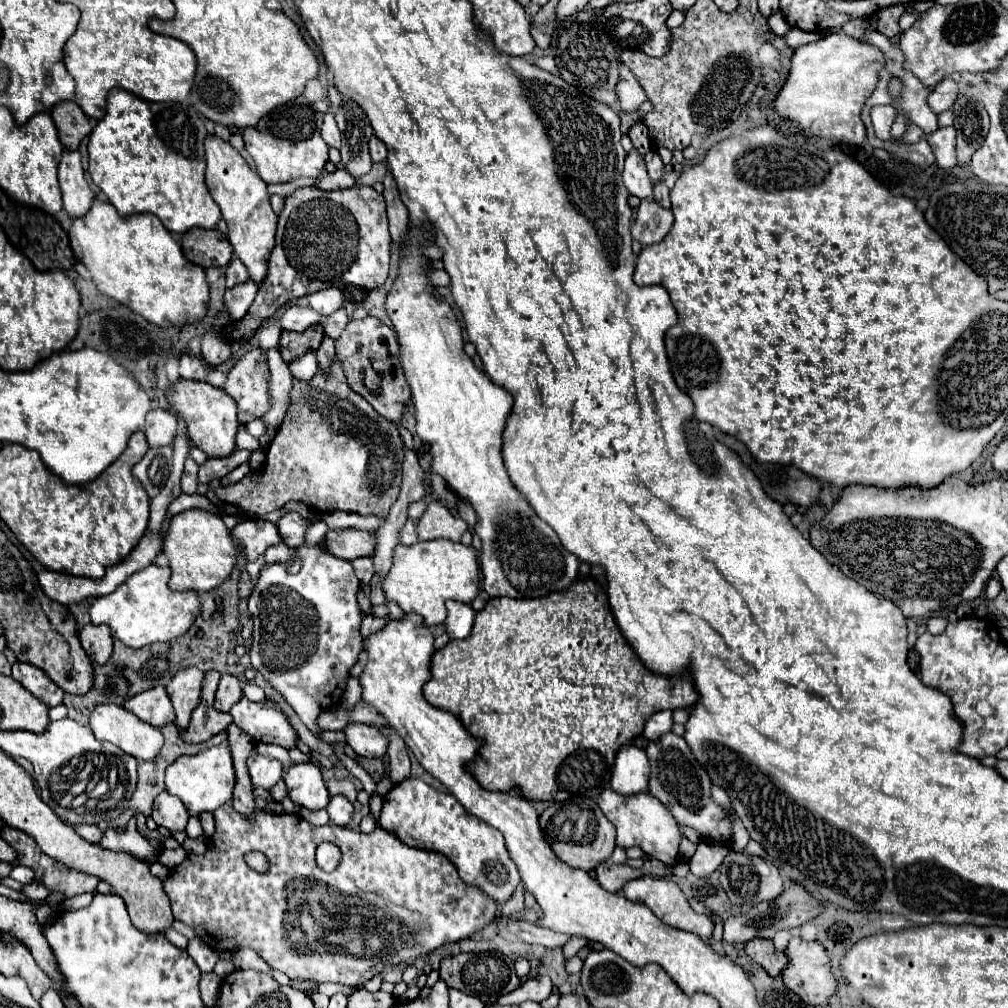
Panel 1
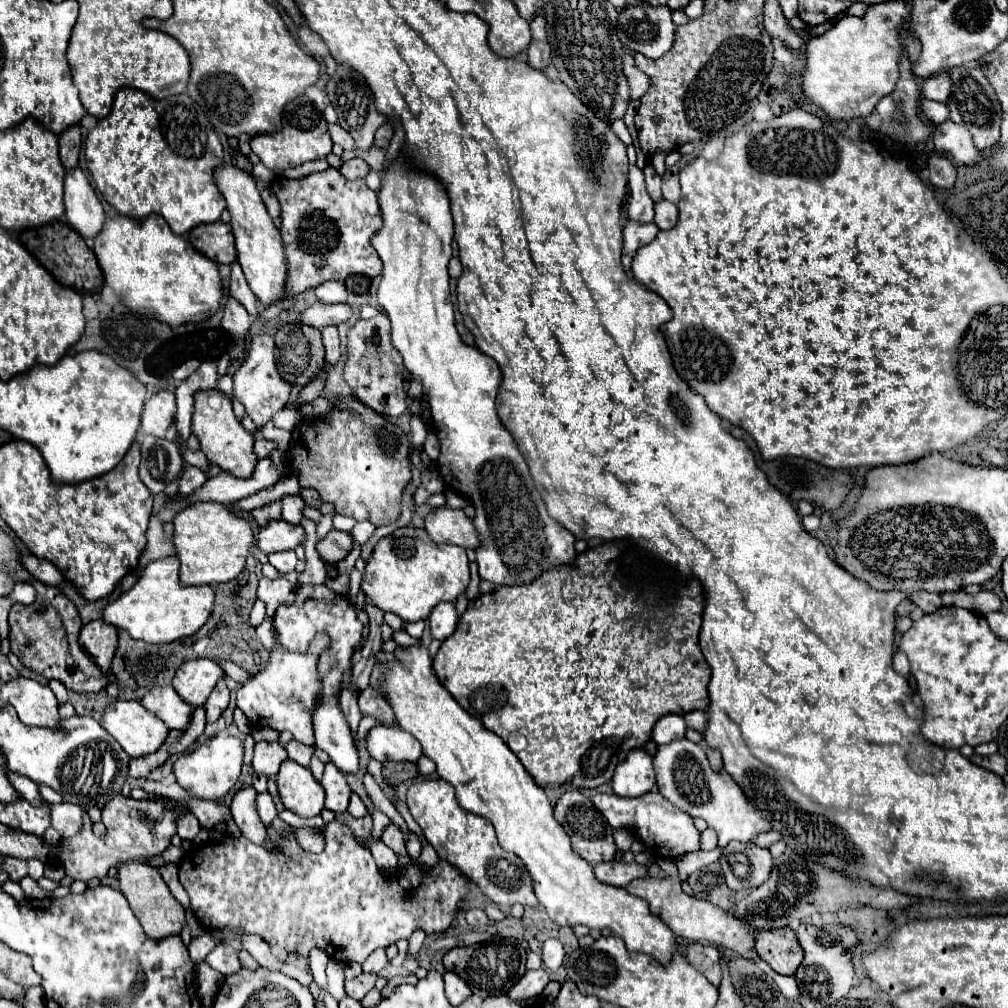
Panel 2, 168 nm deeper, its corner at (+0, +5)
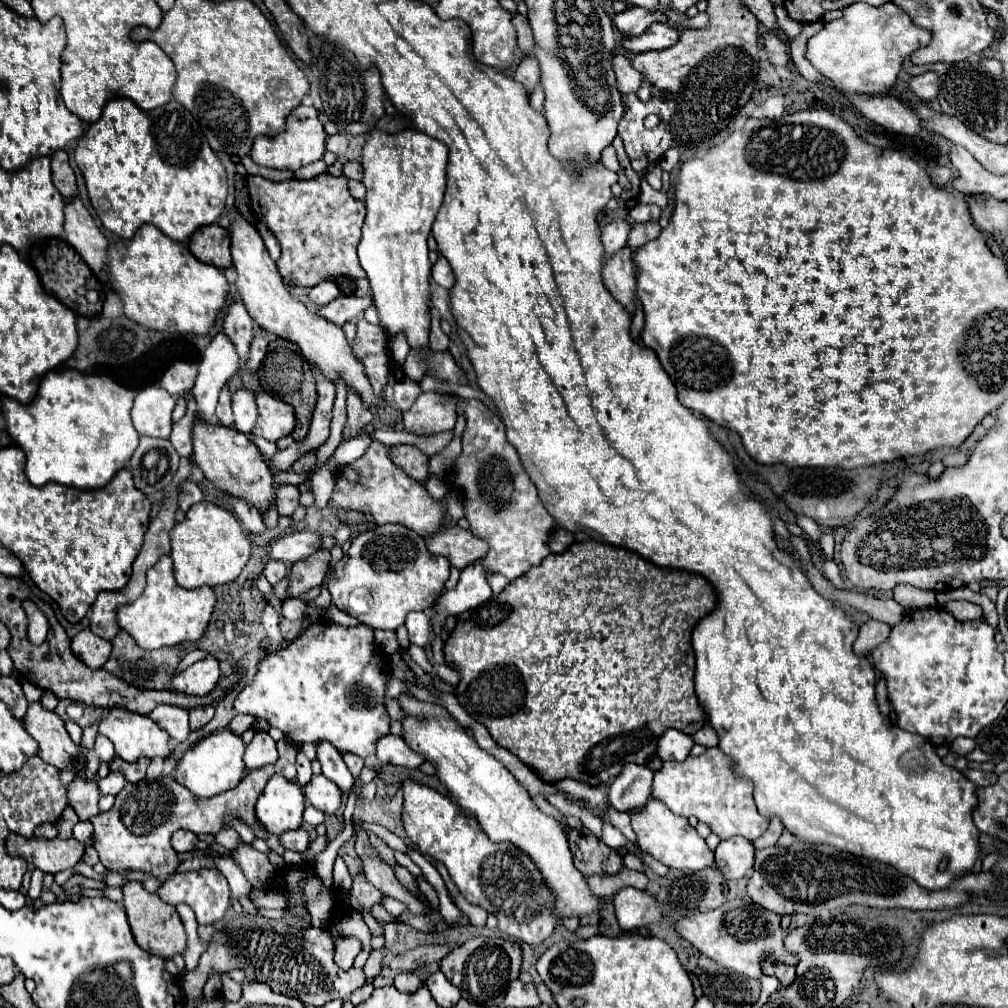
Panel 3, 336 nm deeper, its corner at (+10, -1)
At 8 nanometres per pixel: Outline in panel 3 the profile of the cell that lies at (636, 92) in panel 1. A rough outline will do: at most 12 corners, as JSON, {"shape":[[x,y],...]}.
{"shape":[[623,55],[613,57],[617,89],[637,93],[641,73]]}

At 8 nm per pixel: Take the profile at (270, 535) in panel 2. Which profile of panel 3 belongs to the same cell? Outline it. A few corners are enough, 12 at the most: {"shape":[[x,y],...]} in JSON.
{"shape":[[291,533],[271,545],[271,557],[297,563],[321,549],[321,535]]}

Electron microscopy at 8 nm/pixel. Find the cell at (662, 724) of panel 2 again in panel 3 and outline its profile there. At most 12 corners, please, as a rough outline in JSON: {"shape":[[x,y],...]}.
{"shape":[[667,729],[657,743],[663,761],[685,761],[693,737]]}

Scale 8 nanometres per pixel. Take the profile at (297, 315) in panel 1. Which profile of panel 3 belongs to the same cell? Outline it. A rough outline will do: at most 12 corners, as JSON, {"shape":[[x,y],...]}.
{"shape":[[339,295],[319,309],[335,325],[345,325],[371,305],[373,297]]}

